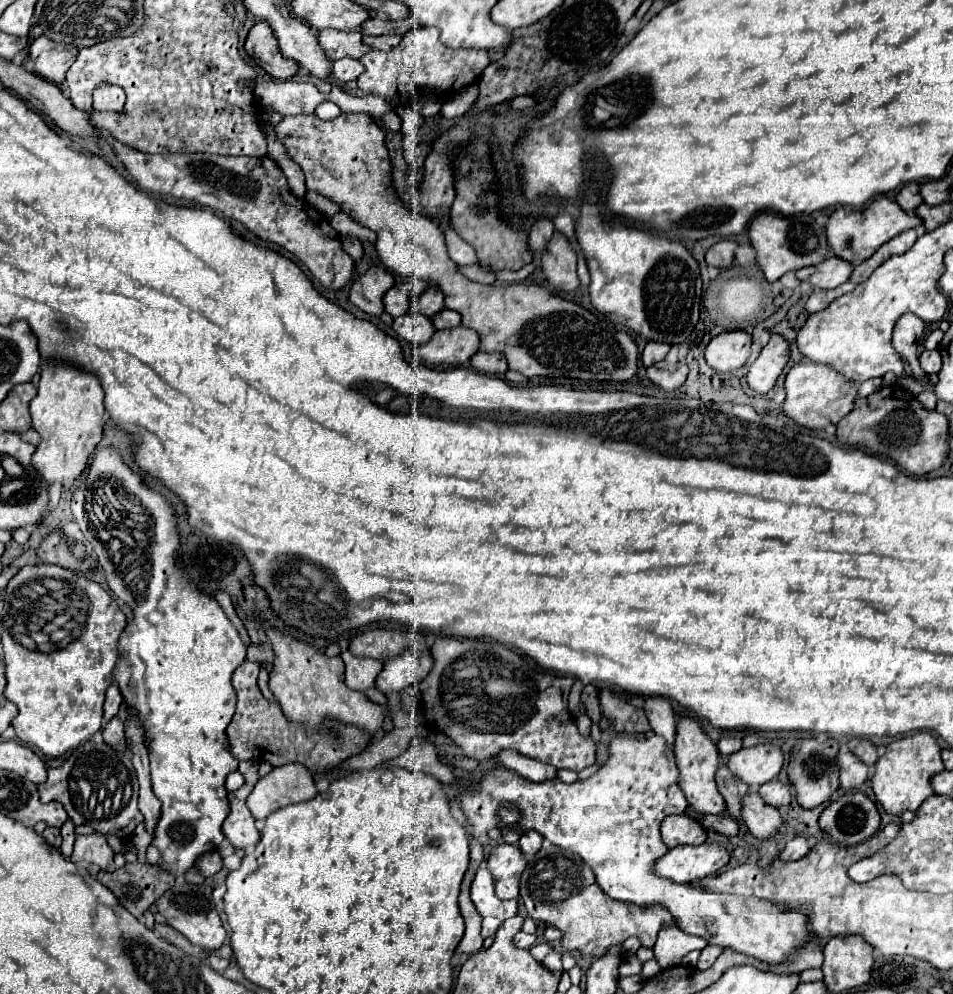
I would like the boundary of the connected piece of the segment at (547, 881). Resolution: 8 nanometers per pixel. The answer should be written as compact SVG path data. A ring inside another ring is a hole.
M556 845L542 847L540 853L528 861L520 881L520 897L534 921L542 921L562 931L562 947L566 951L578 951L590 957L604 955L608 945L624 943L632 935L640 937L642 945L652 947L660 927L674 923L674 917L662 905L640 907L608 897L584 859Z

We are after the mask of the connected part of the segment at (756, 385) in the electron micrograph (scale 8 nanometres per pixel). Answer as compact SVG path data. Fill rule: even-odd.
M772 335L768 345L762 349L760 357L750 365L748 369L748 385L758 393L768 393L780 373L784 371L784 365L790 359L790 345L780 335Z

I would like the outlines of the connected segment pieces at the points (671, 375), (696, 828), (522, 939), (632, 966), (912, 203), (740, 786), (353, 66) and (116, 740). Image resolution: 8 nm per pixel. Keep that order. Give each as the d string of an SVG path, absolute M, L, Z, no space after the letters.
M660 361L652 367L646 369L648 377L652 383L656 383L658 387L666 389L666 391L674 391L678 389L684 381L686 381L686 375L688 375L688 365L686 363L666 363L666 361Z
M670 815L662 821L662 841L670 849L678 845L702 845L706 839L706 829L690 815Z
M518 931L518 933L514 935L514 939L512 939L512 943L514 943L516 947L520 947L520 949L530 949L530 947L534 945L534 941L536 941L536 935L528 935L528 933L524 933L524 931Z
M636 955L631 956L629 959L624 961L619 967L620 978L628 977L631 975L638 975L642 971L642 963L638 961Z
M908 183L904 185L898 195L896 195L896 203L906 211L906 213L912 213L916 209L916 205L922 203L922 197L920 197L920 185L918 183Z
M720 765L716 771L716 783L718 789L728 805L728 813L740 821L740 793L748 793L748 785L742 783L730 769L728 765Z
M338 59L334 63L332 77L334 77L334 81L348 83L348 81L358 79L362 73L364 73L364 65L358 59Z
M114 717L114 719L104 727L102 737L104 737L104 741L106 741L112 749L116 749L116 751L124 751L124 749L126 749L124 723L122 723L118 717Z

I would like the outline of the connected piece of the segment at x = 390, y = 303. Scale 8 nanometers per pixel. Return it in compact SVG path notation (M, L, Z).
M412 279L412 281L404 281L400 285L394 285L392 289L388 289L382 297L384 301L384 311L392 317L400 317L406 315L412 307L412 297L420 291L424 291L428 287L426 281L420 279Z

